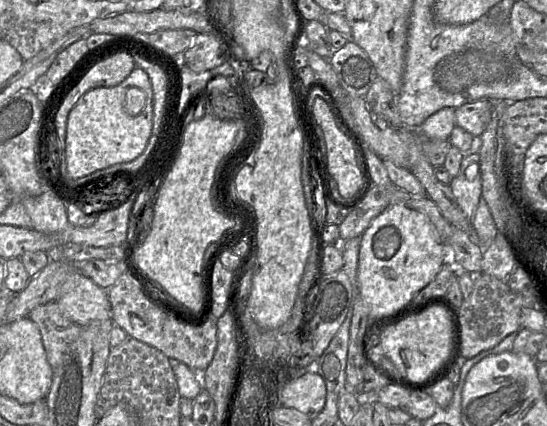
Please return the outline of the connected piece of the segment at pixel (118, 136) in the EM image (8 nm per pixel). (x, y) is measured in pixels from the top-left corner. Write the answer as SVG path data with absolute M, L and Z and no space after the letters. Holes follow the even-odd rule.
M134 68L117 86L98 87L86 92L72 108L67 119L65 159L68 176L79 179L95 171L135 160L147 146L152 125L152 85L142 68ZM131 87L137 87L145 93L145 106L137 116L129 115L125 109L125 95Z

